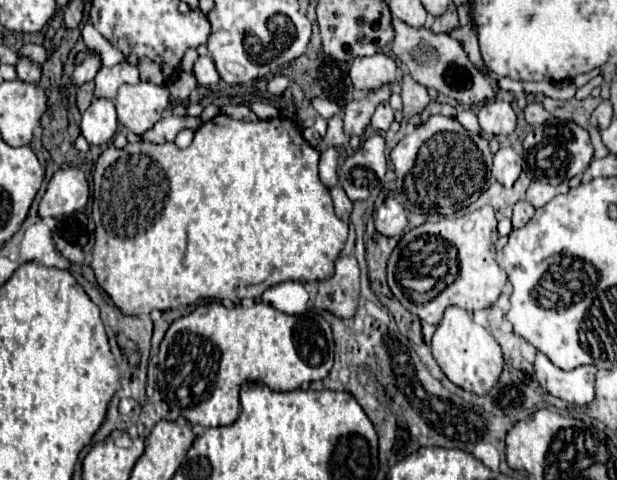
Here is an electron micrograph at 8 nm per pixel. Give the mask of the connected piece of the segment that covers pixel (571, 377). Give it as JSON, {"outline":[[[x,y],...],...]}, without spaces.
{"outline":[[[536,352],[534,370],[540,386],[552,396],[578,406],[586,406],[594,400],[597,373],[594,366],[578,366],[566,372],[554,366],[542,352]]]}

